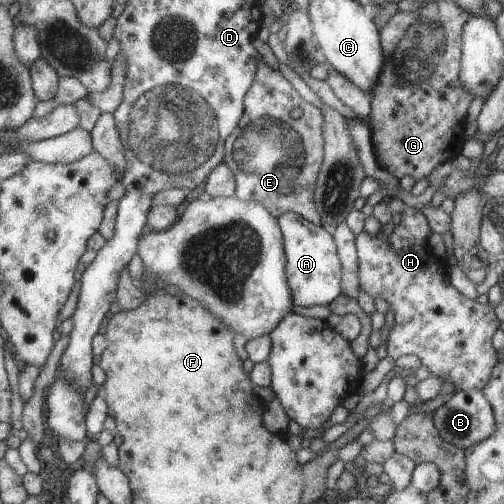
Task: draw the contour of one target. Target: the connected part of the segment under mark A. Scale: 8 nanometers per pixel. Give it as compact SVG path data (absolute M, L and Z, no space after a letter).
M291 212L281 214L276 222L283 238L286 257L284 272L293 303L300 307L329 305L343 291L340 286L342 269L331 231Z

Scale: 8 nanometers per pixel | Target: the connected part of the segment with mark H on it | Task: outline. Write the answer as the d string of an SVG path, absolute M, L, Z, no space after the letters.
M406 206L400 216L400 224L395 225L391 235L388 235L387 237L381 237L378 236L378 234L369 235L367 232L363 231L354 236L356 254L358 257L358 286L372 298L374 298L375 295L379 295L388 303L389 309L393 311L395 316L395 324L393 324L387 343L384 345L386 347L386 356L389 356L393 361L404 355L416 356L419 361L421 361L421 364L426 367L432 377L447 378L457 390L478 389L481 391L483 386L487 385L493 366L498 362L497 352L495 352L491 345L491 336L495 333L495 330L498 330L499 326L499 321L492 310L493 306L488 304L485 304L484 306L475 300L469 300L469 298L466 298L463 294L457 292L457 290L455 290L455 288L450 284L443 284L443 277L445 277L445 275L443 275L443 267L445 266L443 265L443 262L439 262L439 258L436 258L432 254L431 248L427 245L427 238L430 236L431 232L423 214L420 210Z

